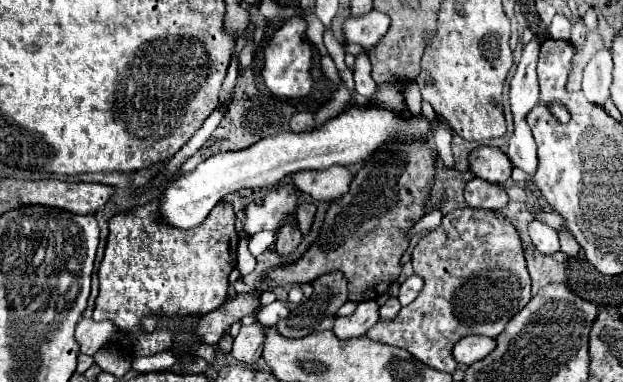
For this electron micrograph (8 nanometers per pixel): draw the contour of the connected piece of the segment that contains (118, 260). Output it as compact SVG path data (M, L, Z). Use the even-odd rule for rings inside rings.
M157 200L133 208L131 212L117 214L109 220L109 238L105 248L105 258L99 266L99 296L95 302L93 318L113 322L121 332L141 332L139 324L143 316L187 316L187 314L207 314L219 308L229 294L229 274L237 264L237 242L235 214L229 202L219 202L207 220L199 228L183 232L181 228L171 228L159 224Z

